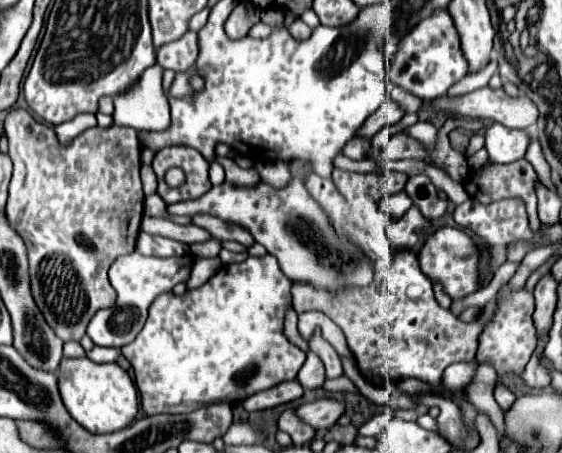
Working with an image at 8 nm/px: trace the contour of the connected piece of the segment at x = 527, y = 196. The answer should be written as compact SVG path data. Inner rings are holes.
M526 159L508 163L508 165L494 165L488 163L488 171L482 171L482 175L468 175L464 181L464 187L470 197L478 199L480 203L492 203L502 197L518 197L528 205L528 217L532 223L532 229L540 227L540 219L536 213L536 193L534 183L538 175L532 171L532 165L528 165Z

